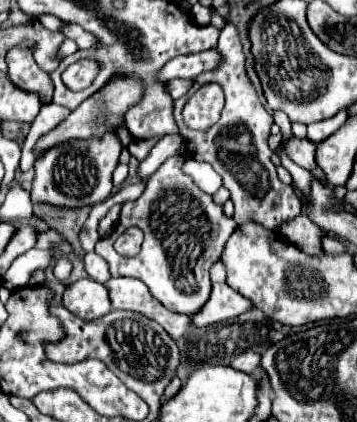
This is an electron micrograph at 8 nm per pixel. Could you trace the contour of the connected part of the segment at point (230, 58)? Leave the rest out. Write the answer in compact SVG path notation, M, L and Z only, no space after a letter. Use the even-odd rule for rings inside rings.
M228 23L222 29L216 49L224 55L222 65L210 73L202 73L200 77L196 77L188 94L174 100L174 119L180 127L180 135L184 139L192 139L196 143L194 159L208 161L222 175L224 187L230 189L230 195L232 195L232 201L236 207L236 211L234 211L236 223L244 223L250 217L254 221L264 223L270 231L278 233L280 225L284 225L286 221L298 217L302 213L302 203L300 203L294 187L284 185L278 179L276 167L270 161L272 151L268 147L268 137L270 137L270 127L272 127L272 115L262 107L258 93L246 75L246 57L244 57L242 41L238 37L238 29L232 23ZM206 83L220 85L226 95L226 103L220 113L220 121L216 121L216 125L212 125L212 129L206 129L206 133L196 133L194 129L188 129L188 125L184 125L181 112L189 95Z

